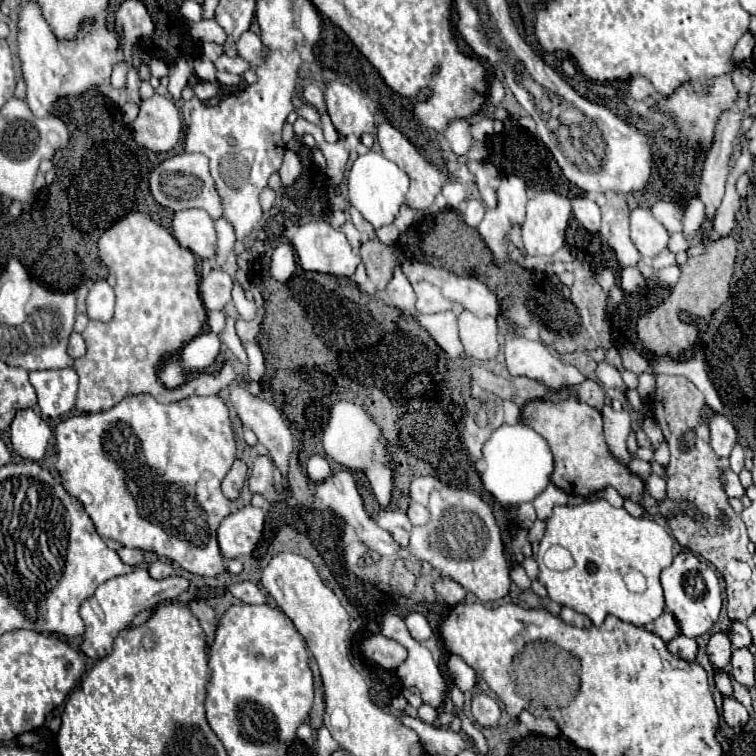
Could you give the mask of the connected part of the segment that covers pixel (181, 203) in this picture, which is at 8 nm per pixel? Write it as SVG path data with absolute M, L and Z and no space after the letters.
M182 152L182 154L174 154L174 156L166 158L164 162L160 162L160 166L154 168L150 174L150 192L160 206L164 206L172 212L188 210L188 208L202 208L214 220L218 220L222 216L220 196L216 192L214 180L208 170L208 158L204 154Z

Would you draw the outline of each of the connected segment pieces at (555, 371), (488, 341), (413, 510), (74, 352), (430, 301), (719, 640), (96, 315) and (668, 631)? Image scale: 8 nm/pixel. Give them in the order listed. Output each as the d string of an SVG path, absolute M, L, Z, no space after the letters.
M510 338L506 342L506 366L512 376L526 376L542 382L548 390L560 392L562 388L576 386L584 380L578 368L564 364L542 342L528 338Z
M464 310L458 316L460 340L464 354L476 360L492 360L498 354L498 328L496 318L478 318Z
M410 504L408 506L408 518L412 524L426 524L428 522L428 510L422 506L422 504Z
M72 334L70 336L70 344L68 344L68 354L72 358L82 358L86 354L86 344L84 344L84 338L80 334Z
M418 282L414 286L414 292L418 296L416 310L422 314L436 314L452 308L452 302L446 296L442 296L438 286L432 286L430 282Z
M716 632L708 642L708 658L716 670L724 670L730 664L732 644L728 640L728 634Z
M96 280L94 286L90 288L88 300L88 318L100 320L100 322L110 322L114 316L114 290L106 280Z
M664 610L664 614L660 618L656 618L654 622L650 622L646 626L646 630L660 636L664 642L670 642L672 638L676 638L680 634L680 626L678 626L674 614L670 614L670 610Z

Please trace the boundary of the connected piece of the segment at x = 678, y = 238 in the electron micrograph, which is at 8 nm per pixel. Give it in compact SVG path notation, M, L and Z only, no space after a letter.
M672 234L672 236L670 236L670 242L668 242L668 250L670 250L670 252L688 250L690 246L696 246L696 244L692 244L692 242L686 242L682 234Z

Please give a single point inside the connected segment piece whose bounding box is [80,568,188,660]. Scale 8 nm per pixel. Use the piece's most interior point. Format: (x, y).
(120, 599)

